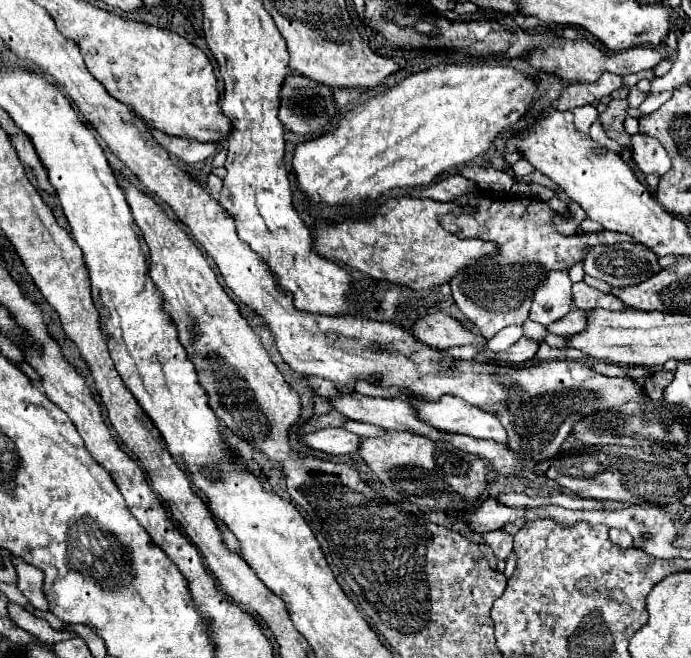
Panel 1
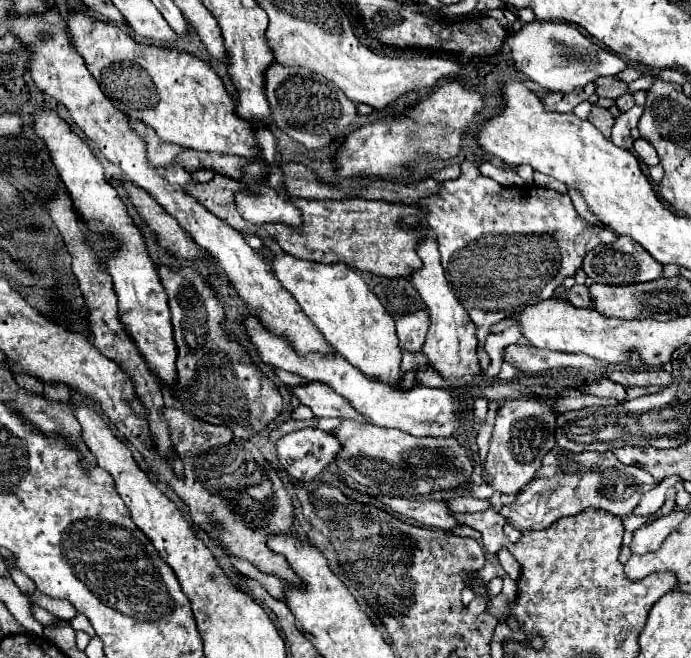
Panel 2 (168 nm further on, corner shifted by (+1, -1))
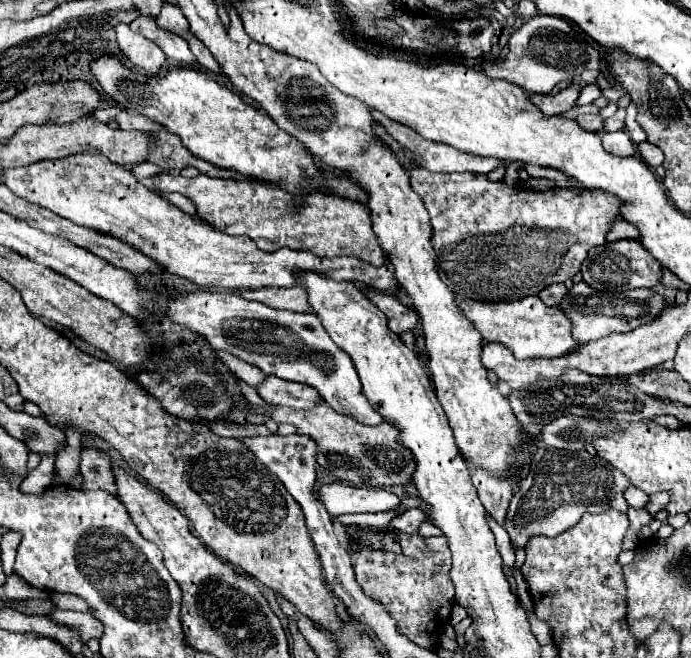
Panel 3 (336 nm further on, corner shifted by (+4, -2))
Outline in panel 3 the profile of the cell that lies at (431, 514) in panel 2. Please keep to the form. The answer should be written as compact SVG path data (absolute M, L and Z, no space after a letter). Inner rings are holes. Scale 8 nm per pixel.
M323 485L317 491L319 499L323 501L329 515L343 515L343 513L385 513L391 511L395 515L403 515L401 499L383 489L363 489L351 485Z

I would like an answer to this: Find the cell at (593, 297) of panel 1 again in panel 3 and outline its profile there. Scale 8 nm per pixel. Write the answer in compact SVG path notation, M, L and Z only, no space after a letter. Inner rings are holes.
M561 283L561 285L551 285L549 289L545 289L541 293L541 299L547 301L547 305L559 305L567 295L567 287Z

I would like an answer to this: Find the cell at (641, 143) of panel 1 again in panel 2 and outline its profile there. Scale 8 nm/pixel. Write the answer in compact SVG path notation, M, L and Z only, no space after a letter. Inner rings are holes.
M638 138L638 140L634 142L634 150L636 150L638 158L640 158L646 166L656 166L656 164L660 164L660 158L658 158L656 148L654 148L650 142L646 142L644 138Z

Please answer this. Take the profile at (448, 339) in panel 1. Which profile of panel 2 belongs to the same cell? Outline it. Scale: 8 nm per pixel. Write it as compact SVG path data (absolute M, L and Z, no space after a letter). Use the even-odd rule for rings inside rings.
M418 310L418 312L410 312L410 314L394 314L396 320L396 332L400 338L400 348L402 350L420 350L430 326L428 320L428 312L426 310Z

